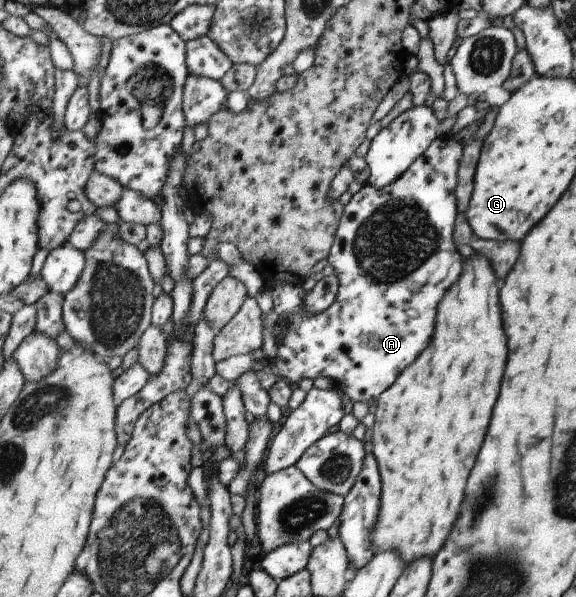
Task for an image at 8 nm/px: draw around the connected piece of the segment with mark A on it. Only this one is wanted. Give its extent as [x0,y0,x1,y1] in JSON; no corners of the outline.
[271,134,464,402]

